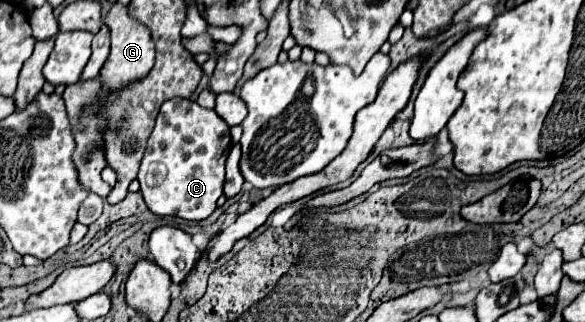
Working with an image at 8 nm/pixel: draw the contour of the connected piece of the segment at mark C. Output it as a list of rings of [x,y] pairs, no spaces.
[[[173,97],[161,105],[149,145],[139,165],[139,183],[147,207],[157,215],[177,215],[189,221],[207,219],[223,195],[225,161],[231,149],[229,125],[197,101]]]

